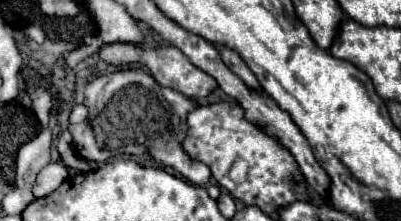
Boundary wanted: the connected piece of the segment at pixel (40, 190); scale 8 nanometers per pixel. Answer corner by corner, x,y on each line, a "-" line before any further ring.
51,162
47,164
39,176
37,176
37,182
33,186
33,194
35,198
43,198
49,196
53,191
57,190
65,178
69,178
69,172
67,172
67,166
63,166
61,162

